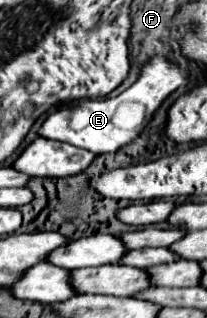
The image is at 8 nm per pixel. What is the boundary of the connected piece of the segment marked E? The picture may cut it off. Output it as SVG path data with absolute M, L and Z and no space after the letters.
M155 56L141 68L139 80L123 94L105 100L81 100L77 106L59 108L45 118L37 134L47 140L69 142L93 154L117 152L129 140L137 138L137 134L143 130L143 126L147 126L153 112L163 104L163 100L177 88L185 86L185 82L187 82L187 74L181 66L171 64L161 56Z

